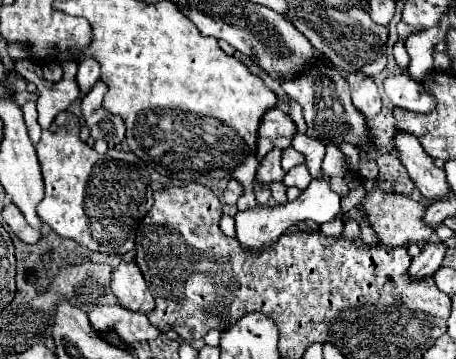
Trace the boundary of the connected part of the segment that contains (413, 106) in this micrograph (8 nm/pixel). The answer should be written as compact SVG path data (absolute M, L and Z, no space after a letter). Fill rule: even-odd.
M407 73L393 75L385 79L385 93L395 107L403 107L417 113L431 113L437 107L437 101L423 85L411 79Z

